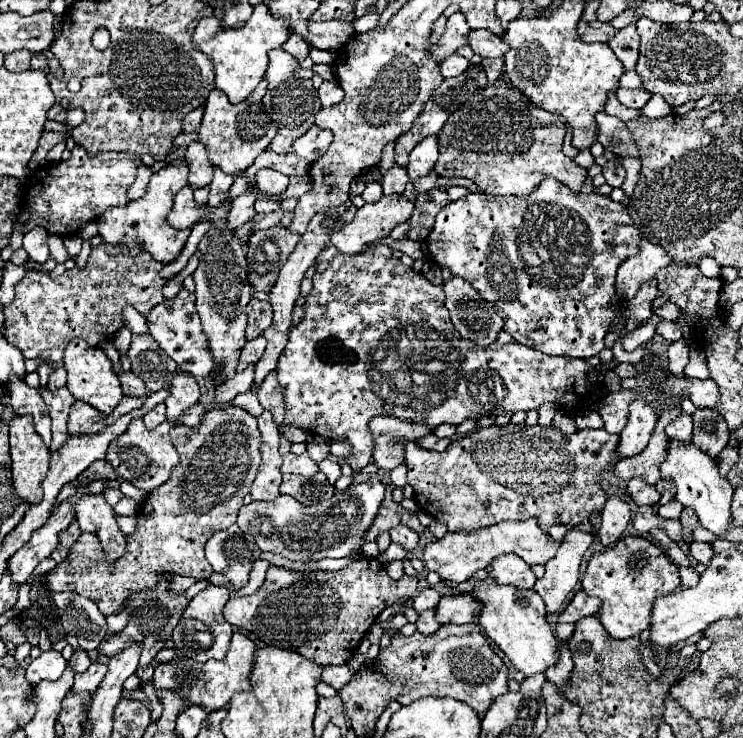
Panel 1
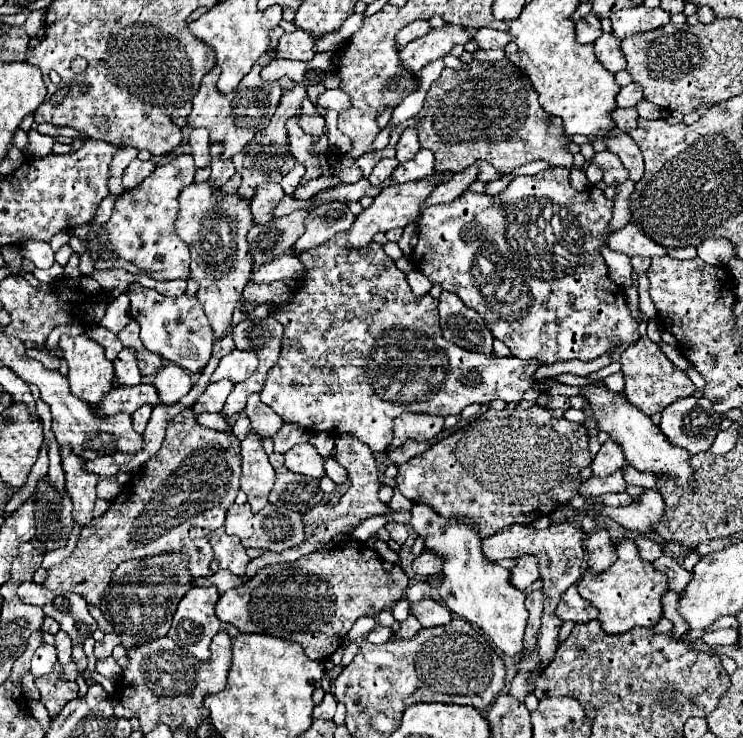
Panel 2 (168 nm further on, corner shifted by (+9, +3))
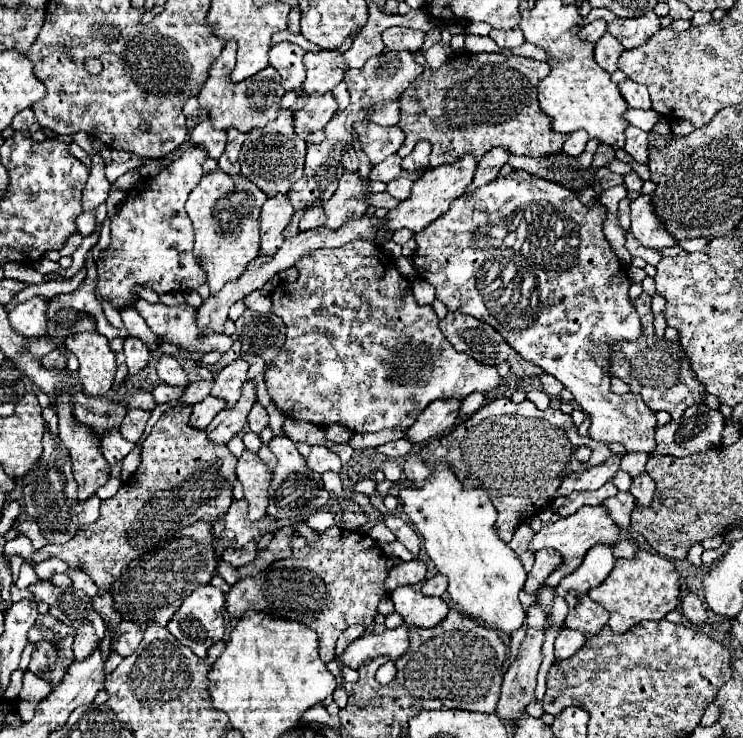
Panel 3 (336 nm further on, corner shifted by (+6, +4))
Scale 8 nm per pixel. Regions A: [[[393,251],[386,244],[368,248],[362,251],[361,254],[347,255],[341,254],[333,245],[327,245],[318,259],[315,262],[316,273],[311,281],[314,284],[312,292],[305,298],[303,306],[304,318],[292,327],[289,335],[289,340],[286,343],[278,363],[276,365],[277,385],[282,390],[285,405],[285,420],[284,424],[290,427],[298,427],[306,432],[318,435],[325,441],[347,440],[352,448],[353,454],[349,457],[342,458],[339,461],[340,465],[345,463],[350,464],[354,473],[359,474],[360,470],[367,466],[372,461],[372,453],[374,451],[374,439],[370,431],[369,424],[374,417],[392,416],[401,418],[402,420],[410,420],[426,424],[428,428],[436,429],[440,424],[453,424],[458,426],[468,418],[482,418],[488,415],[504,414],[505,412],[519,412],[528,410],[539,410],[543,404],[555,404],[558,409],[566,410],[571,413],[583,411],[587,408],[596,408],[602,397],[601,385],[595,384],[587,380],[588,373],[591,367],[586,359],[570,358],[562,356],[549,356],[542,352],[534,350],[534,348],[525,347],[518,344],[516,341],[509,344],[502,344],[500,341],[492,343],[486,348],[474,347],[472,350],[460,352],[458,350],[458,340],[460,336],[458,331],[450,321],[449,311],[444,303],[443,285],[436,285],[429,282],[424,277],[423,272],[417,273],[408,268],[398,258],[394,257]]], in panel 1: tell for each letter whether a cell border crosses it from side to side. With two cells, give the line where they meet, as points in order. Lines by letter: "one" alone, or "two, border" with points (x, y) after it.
A: one

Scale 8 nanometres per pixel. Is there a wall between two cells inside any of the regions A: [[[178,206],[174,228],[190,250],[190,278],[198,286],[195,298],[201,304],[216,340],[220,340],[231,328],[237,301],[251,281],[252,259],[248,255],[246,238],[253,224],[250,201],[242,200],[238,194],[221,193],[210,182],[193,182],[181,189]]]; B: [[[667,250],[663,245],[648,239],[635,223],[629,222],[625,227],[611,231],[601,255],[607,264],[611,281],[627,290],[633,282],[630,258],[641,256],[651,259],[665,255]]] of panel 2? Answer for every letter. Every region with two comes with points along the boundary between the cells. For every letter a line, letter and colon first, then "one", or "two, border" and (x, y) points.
A: one
B: two, border (606, 244), (611, 250), (622, 252), (629, 258)

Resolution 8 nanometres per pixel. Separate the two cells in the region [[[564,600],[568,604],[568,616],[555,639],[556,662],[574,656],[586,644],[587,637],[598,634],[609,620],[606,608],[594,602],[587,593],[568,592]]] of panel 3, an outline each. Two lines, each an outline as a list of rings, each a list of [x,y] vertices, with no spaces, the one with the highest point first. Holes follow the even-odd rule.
[[[568,592],[564,600],[568,604],[568,616],[564,620],[566,628],[589,637],[598,634],[607,625],[609,613],[606,608],[594,602],[587,593]]]
[[[563,626],[554,644],[556,662],[574,656],[574,653],[583,648],[583,644],[586,644],[586,639],[586,635],[582,632]]]

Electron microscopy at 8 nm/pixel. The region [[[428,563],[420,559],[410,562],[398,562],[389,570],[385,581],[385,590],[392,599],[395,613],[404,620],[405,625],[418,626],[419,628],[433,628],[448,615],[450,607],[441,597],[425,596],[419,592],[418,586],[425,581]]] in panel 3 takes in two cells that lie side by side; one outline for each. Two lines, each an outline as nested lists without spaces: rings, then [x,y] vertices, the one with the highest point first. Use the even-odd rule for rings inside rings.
[[[414,559],[410,562],[398,562],[389,570],[385,581],[385,590],[389,594],[394,592],[395,588],[410,586],[416,588],[425,581],[428,563],[420,559]]]
[[[402,586],[395,588],[394,592],[388,594],[392,599],[395,613],[398,613],[404,620],[405,625],[418,626],[419,628],[433,628],[448,615],[450,607],[441,597],[425,596],[419,592],[418,587]]]

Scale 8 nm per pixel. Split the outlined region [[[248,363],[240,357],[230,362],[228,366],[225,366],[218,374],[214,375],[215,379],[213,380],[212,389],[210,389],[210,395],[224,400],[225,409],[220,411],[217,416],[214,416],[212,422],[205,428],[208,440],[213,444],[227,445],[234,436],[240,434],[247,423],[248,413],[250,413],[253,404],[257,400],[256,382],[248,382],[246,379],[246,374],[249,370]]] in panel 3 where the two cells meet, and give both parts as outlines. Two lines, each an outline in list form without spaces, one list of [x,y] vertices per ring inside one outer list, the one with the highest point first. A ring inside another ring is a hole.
[[[240,357],[214,375],[215,379],[212,389],[210,389],[210,395],[224,400],[225,409],[234,407],[240,399],[242,386],[247,381],[248,363]]]
[[[246,381],[240,393],[240,399],[235,406],[223,409],[214,416],[208,427],[205,428],[206,435],[213,444],[227,445],[237,434],[244,430],[247,423],[248,413],[257,400],[256,382]]]

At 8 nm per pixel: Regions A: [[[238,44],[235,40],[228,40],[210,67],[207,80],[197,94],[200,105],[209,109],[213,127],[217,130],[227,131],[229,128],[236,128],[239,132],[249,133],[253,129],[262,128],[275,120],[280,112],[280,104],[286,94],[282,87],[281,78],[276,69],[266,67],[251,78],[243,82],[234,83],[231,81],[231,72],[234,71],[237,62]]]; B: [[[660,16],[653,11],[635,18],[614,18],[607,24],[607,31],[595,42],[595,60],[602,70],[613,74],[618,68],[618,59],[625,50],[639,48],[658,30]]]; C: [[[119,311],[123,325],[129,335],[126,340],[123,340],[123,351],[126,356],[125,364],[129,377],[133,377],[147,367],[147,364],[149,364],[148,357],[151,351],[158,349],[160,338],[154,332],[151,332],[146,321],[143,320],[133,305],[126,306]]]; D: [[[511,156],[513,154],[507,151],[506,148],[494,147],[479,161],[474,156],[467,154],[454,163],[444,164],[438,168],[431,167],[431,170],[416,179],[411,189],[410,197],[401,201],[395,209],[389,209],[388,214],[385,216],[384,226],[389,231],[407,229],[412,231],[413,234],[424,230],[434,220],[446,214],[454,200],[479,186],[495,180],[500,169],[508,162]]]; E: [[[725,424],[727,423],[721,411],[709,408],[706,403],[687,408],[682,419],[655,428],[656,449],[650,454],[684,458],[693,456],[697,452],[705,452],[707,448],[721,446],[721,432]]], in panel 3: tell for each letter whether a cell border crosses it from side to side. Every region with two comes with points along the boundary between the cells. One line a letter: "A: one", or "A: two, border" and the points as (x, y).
A: one
B: two, border (607, 30), (616, 40), (625, 49)
C: two, border (129, 335), (137, 337), (150, 351)
D: two, border (479, 161), (474, 175), (467, 186), (467, 191)
E: one

